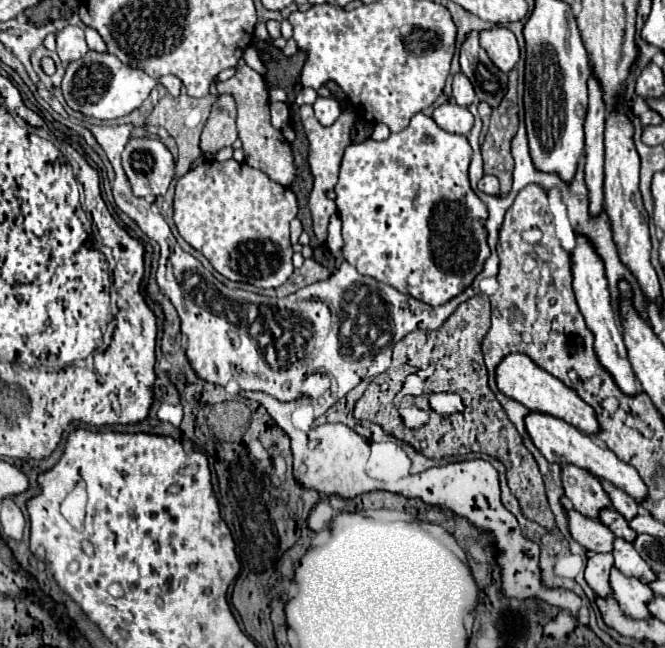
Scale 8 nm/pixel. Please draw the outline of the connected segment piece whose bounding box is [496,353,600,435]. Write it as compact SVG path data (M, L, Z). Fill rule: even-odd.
M512 353L508 357L504 357L496 369L496 383L498 383L498 389L520 401L522 405L526 405L530 411L534 413L544 413L544 415L552 415L552 417L558 417L582 431L586 431L588 435L594 435L600 431L600 425L596 421L596 415L592 411L590 405L586 405L574 389L566 387L562 381L558 381L556 377L552 377L550 373L546 373L544 369L540 369L536 363L532 363L530 357L522 355L522 353Z

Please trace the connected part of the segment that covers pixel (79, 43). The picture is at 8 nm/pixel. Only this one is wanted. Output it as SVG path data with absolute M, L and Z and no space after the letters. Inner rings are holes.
M66 25L62 31L58 31L56 43L58 43L56 51L58 51L60 59L66 63L76 61L88 53L84 31L80 27L74 27L74 25Z

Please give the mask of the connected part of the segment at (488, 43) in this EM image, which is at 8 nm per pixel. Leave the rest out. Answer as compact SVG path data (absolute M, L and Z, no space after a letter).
M494 27L490 31L482 31L480 45L484 47L484 51L492 59L492 63L504 73L510 73L520 59L518 41L516 41L514 33L506 27Z

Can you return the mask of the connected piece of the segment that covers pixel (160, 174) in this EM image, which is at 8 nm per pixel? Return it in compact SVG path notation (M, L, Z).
M130 139L122 151L122 165L134 195L156 199L164 195L174 179L174 159L168 147L158 139Z

